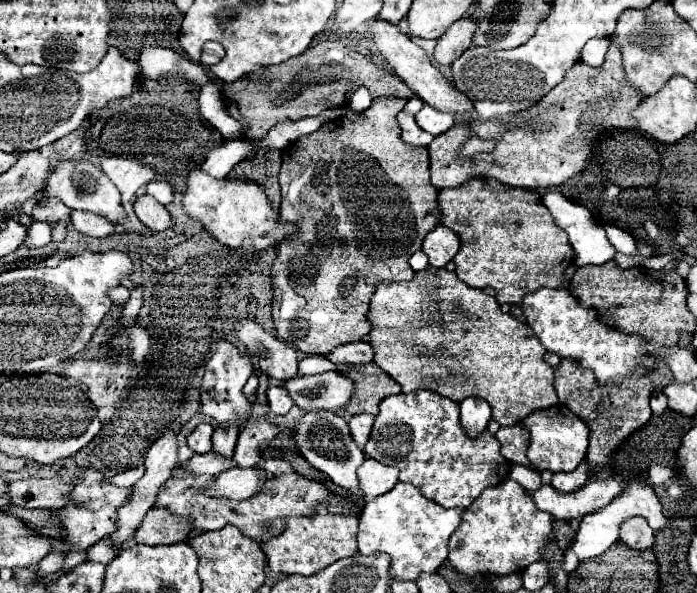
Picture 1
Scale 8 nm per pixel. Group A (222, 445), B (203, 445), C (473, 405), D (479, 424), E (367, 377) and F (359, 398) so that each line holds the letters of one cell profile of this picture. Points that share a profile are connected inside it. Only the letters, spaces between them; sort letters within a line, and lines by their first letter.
A
B
C D
E F

